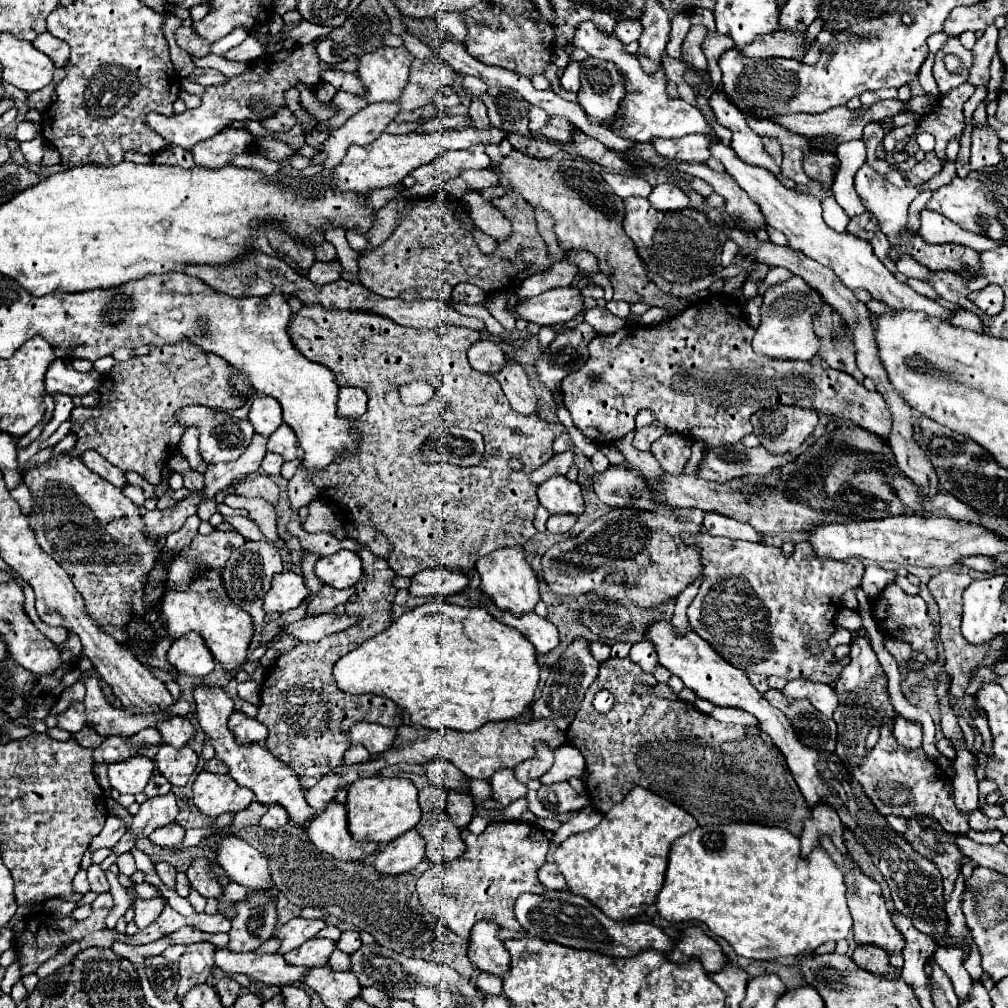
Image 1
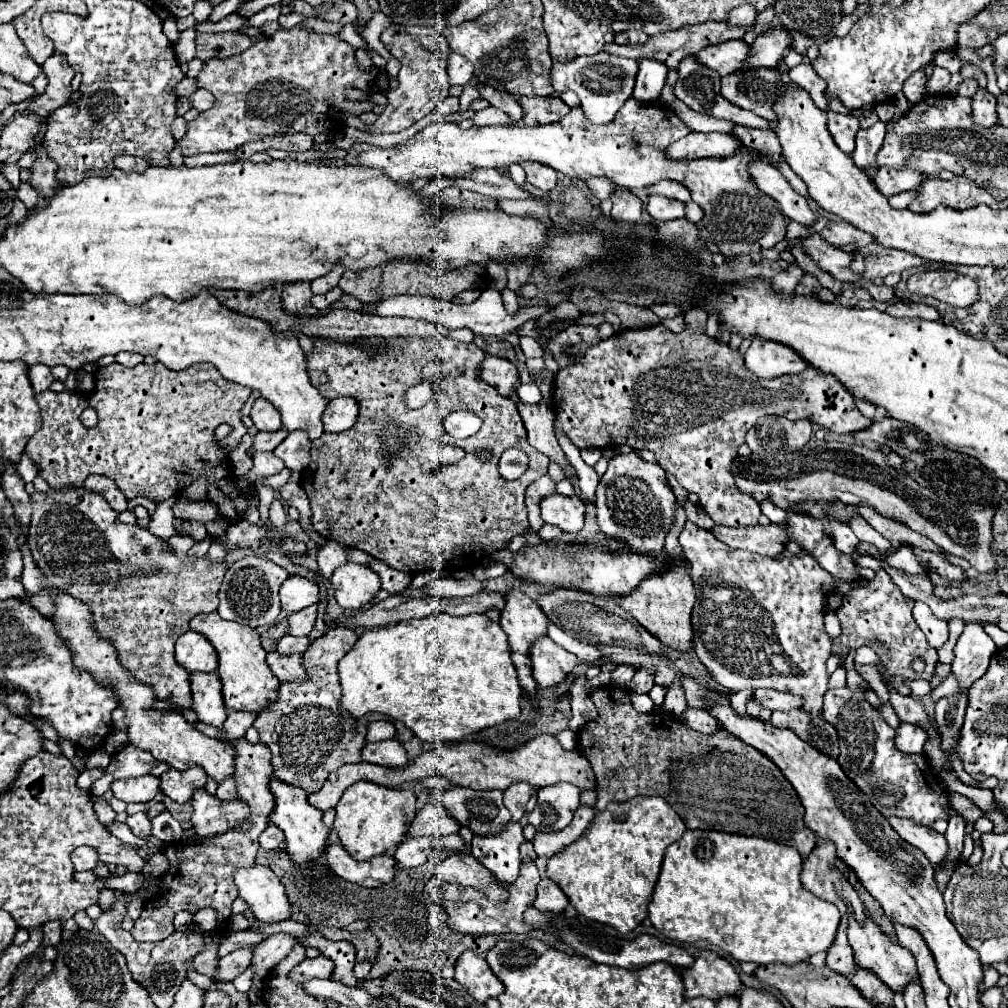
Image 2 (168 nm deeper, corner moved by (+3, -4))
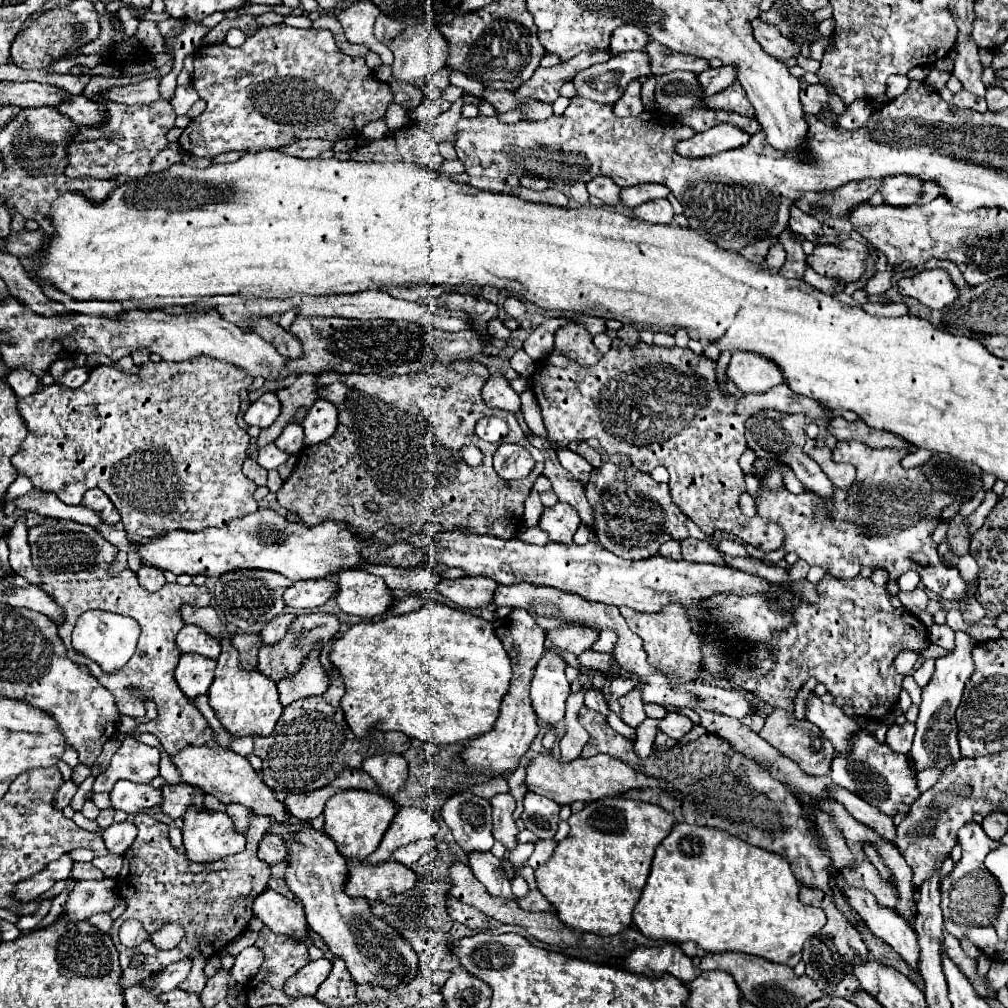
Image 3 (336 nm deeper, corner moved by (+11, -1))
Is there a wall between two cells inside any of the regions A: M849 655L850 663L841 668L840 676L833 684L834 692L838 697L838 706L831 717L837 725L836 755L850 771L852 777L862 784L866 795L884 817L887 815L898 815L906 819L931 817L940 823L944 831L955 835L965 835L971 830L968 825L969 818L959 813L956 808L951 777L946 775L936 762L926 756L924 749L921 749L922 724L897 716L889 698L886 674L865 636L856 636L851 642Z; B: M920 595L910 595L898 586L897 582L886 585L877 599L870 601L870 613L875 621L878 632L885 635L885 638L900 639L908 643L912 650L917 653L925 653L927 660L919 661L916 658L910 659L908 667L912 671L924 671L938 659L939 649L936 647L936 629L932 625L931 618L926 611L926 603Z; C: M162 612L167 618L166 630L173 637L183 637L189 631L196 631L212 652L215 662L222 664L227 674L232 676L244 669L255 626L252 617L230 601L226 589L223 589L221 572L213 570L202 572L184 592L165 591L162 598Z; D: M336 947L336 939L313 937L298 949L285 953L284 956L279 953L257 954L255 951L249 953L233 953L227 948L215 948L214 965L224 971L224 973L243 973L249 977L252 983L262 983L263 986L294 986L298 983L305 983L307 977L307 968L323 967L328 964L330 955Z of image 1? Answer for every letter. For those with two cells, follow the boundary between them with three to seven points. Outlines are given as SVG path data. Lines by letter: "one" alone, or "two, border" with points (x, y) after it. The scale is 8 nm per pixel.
A: two, border (897, 716), (893, 720), (892, 725), (892, 733), (895, 739), (908, 748), (920, 748)
B: one
C: one
D: two, border (283, 956), (288, 964), (307, 967)

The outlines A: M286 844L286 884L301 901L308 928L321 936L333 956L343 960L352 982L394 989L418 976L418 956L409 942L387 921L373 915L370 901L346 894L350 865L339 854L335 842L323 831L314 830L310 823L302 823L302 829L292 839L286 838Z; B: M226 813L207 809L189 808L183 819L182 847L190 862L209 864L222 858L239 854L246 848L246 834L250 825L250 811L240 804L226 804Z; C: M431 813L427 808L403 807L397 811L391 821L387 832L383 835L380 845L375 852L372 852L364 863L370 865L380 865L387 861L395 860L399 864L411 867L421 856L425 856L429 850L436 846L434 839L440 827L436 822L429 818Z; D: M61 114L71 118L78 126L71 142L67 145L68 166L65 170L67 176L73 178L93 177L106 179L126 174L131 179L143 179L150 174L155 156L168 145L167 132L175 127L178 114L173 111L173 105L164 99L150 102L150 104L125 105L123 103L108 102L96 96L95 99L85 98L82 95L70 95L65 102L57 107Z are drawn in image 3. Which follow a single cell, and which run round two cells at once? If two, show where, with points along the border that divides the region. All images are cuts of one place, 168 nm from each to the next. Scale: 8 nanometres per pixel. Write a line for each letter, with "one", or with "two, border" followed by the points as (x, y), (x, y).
A: one
B: two, border (226, 813), (232, 821), (234, 828), (239, 833), (245, 835)
C: two, border (433, 837), (419, 839), (400, 846), (391, 855), (392, 858)
D: two, border (94, 100), (104, 107), (104, 120), (95, 125), (89, 124), (78, 127)

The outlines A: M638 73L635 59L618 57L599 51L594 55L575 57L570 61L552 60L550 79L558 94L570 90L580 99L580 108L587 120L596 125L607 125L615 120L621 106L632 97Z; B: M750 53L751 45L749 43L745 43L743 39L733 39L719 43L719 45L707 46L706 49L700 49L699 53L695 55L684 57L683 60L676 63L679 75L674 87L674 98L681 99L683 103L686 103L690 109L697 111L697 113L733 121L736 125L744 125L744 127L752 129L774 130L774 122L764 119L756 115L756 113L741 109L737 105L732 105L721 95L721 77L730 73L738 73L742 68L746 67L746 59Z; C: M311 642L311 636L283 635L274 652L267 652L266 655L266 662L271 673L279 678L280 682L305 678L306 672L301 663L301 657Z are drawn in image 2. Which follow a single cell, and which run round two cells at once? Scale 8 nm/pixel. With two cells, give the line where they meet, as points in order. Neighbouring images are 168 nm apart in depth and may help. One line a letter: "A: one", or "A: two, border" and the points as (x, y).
A: one
B: two, border (693, 57), (712, 68), (721, 76)
C: two, border (274, 652), (276, 651), (279, 654), (301, 654)

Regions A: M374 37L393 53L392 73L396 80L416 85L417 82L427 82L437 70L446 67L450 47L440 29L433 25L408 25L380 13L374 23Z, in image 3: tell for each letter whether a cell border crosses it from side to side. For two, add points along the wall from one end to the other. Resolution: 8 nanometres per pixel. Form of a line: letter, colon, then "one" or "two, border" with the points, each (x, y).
A: one

